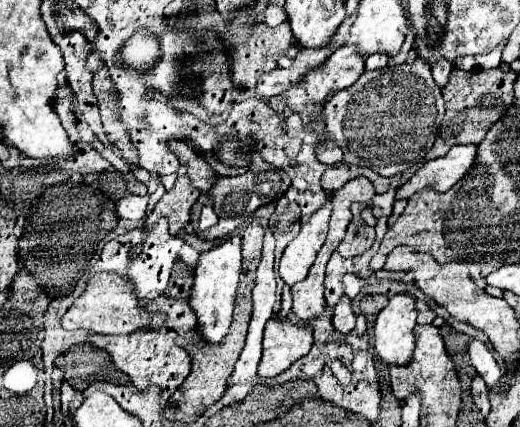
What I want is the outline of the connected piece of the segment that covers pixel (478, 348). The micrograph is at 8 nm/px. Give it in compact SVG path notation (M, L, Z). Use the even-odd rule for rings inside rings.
M469 339L469 357L471 357L475 371L483 377L487 387L493 389L503 377L503 371L499 367L499 363L495 361L493 351L479 339Z

